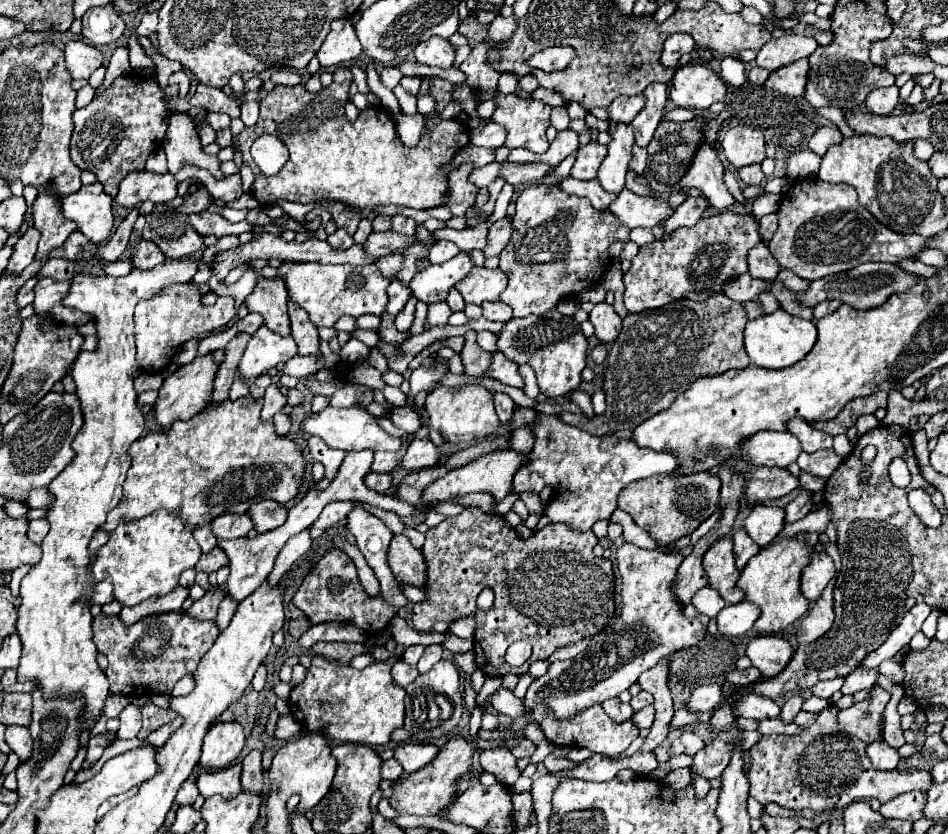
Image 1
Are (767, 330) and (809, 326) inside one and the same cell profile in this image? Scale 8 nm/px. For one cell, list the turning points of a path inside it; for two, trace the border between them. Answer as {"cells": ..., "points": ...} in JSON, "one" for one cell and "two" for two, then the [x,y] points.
{"cells":"one","points":[[778,337]]}

